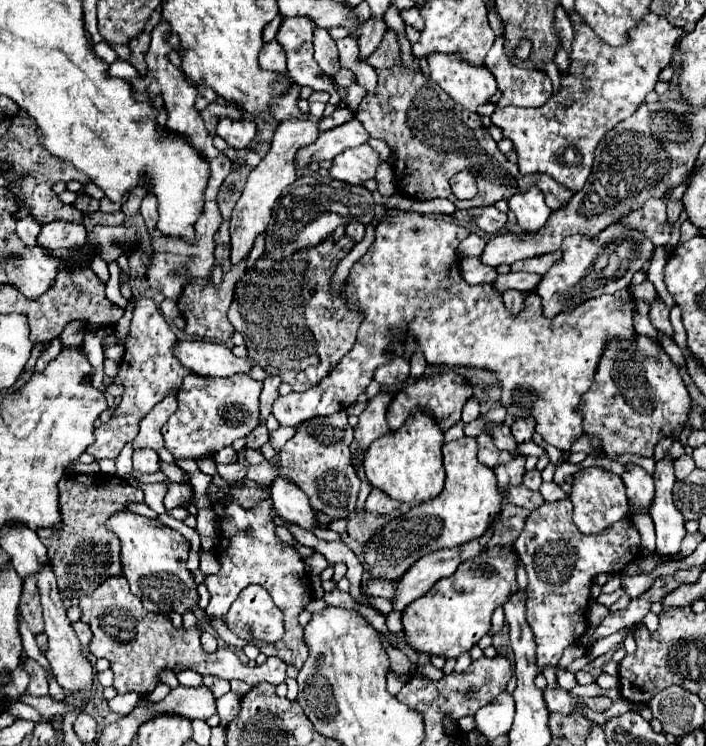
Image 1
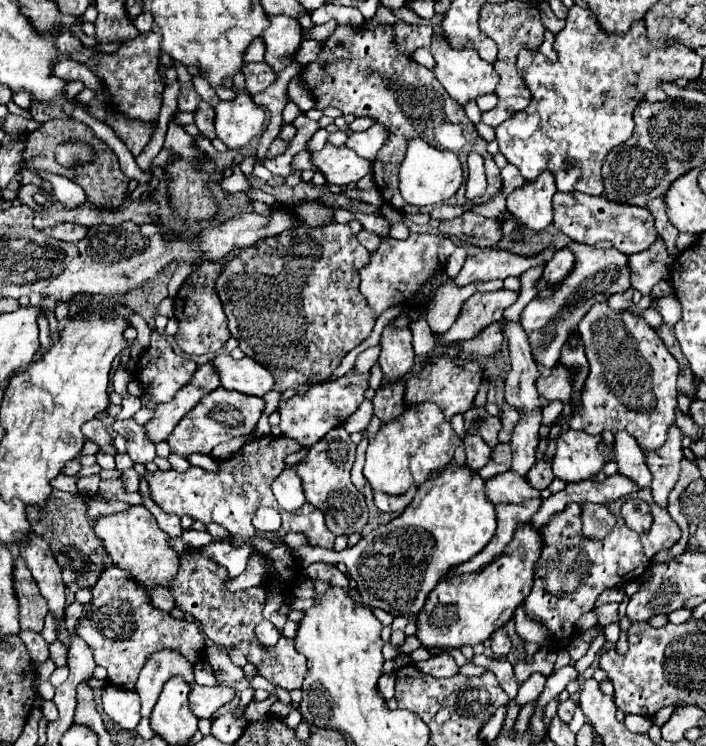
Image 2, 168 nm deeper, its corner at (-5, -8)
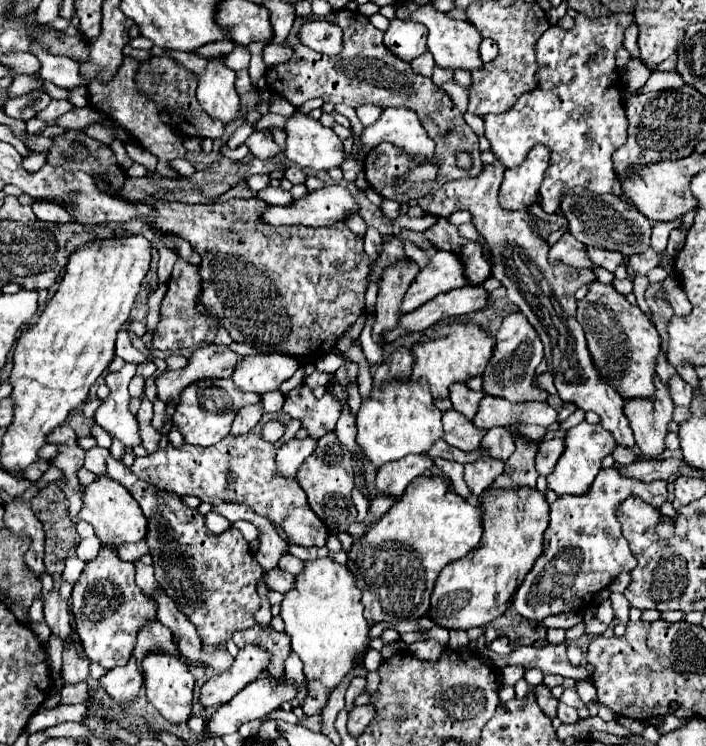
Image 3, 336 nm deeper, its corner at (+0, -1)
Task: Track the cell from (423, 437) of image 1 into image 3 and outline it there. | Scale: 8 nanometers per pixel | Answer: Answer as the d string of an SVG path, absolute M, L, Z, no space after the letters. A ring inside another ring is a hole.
M405 380L405 384L393 382L391 386L385 386L385 390L371 390L371 394L373 396L361 404L357 414L357 444L375 468L407 454L427 454L431 446L443 436L443 414L435 406L425 380Z

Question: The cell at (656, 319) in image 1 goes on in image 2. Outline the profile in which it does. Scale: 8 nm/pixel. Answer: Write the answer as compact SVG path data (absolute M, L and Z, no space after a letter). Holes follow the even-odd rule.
M656 239L650 249L630 255L628 269L632 271L632 287L646 295L660 279L667 279L673 269L674 260L666 255L664 241Z

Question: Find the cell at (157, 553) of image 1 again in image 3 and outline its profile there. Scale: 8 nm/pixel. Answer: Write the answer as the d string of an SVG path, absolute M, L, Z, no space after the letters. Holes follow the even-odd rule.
M101 474L99 480L87 486L83 496L83 508L77 516L95 528L95 536L103 542L103 546L119 546L127 542L139 542L145 538L147 522L141 514L141 508L137 506L135 498L107 474Z

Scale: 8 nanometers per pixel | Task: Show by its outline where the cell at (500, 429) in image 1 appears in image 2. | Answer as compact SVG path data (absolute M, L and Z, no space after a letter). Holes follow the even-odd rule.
M472 405L466 413L464 413L464 421L466 421L466 431L472 435L480 435L490 447L494 447L498 443L496 435L500 431L500 419L490 415L484 407L476 407Z

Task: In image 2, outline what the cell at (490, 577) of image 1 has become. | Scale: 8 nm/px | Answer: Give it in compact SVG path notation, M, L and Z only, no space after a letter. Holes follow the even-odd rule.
M524 523L514 531L514 539L506 545L504 553L482 571L456 575L436 585L426 601L426 609L422 609L418 615L416 637L424 647L462 647L490 639L496 629L504 627L512 619L516 607L530 595L534 567L540 559L540 553L540 531L532 529L530 523Z

